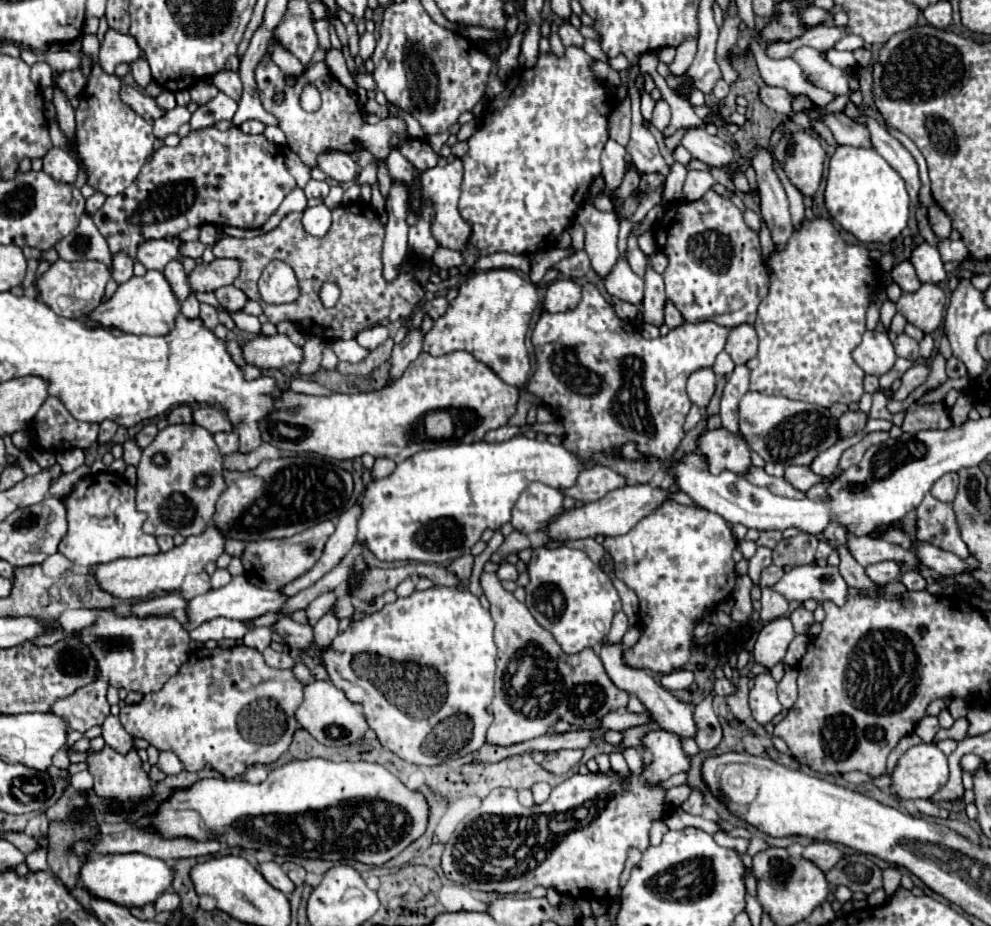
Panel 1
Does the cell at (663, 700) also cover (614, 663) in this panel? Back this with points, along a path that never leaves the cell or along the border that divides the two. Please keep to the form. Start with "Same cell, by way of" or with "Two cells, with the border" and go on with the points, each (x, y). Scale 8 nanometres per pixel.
Same cell, by way of (663, 696)

